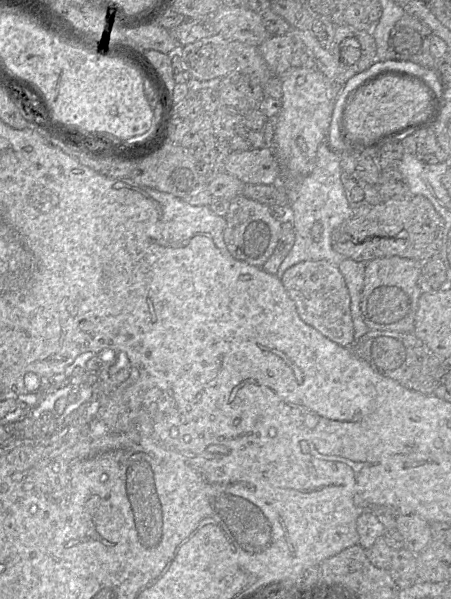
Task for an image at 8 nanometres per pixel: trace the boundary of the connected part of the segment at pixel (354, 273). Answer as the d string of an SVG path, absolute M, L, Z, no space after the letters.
M345 259L338 266L338 270L345 280L350 296L350 311L354 326L354 342L357 342L369 331L360 311L365 266L366 263L359 263L351 259Z

